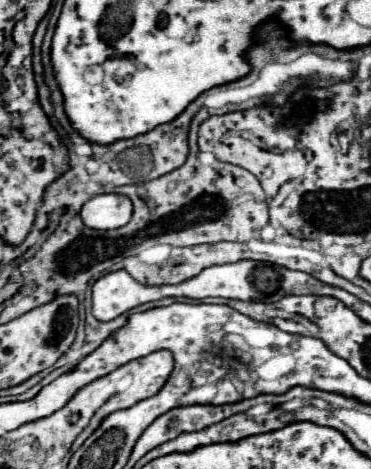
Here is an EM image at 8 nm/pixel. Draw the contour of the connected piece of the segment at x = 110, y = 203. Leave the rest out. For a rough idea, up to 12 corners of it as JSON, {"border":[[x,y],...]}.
{"border":[[120,194],[90,198],[80,212],[94,230],[130,222],[132,202]]}

